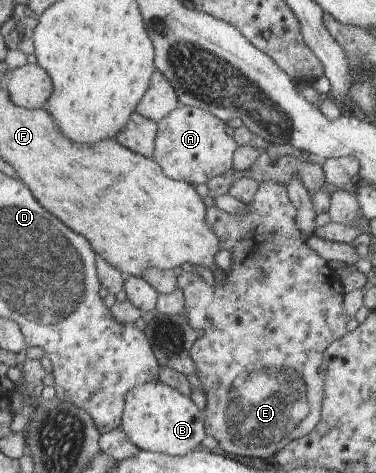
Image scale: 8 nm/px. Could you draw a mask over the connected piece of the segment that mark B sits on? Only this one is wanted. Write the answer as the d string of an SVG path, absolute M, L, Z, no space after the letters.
M159 380L138 384L128 392L121 427L140 449L171 456L185 456L201 448L208 435L206 412L197 408L189 396Z

